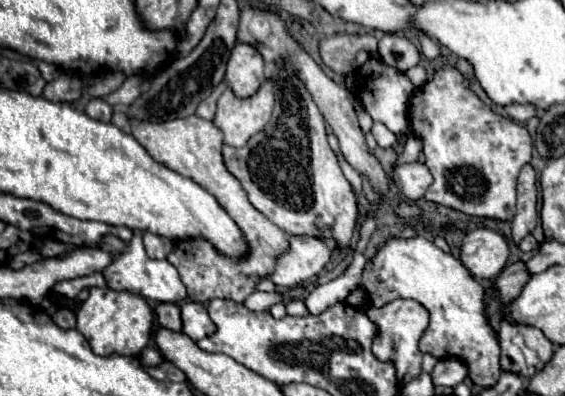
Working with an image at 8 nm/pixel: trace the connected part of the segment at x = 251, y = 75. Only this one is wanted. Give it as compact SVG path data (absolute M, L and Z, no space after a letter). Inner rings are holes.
M235 44L231 58L227 62L227 84L229 88L239 96L247 98L259 90L259 86L265 82L263 74L263 58L251 44Z

